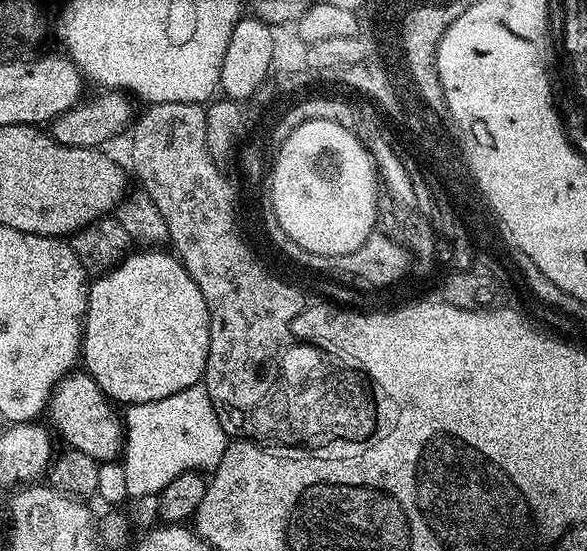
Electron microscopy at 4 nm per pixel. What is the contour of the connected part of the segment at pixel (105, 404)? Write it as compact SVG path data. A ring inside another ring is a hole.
M75 369L66 375L50 392L48 404L49 426L67 442L73 450L87 453L99 463L115 460L124 445L124 423L116 412L115 404L96 385L85 370Z

